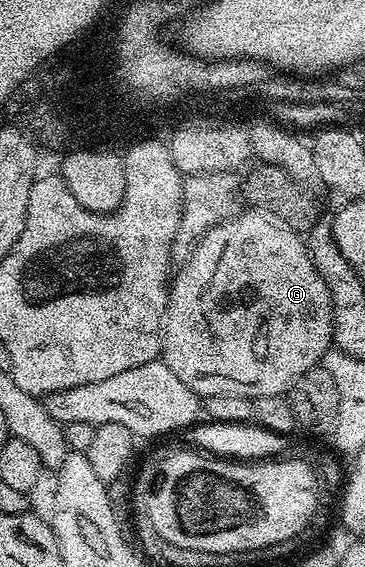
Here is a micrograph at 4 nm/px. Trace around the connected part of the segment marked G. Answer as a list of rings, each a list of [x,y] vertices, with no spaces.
[[[263,210],[241,211],[230,220],[215,224],[205,236],[196,241],[187,260],[179,265],[180,273],[173,275],[168,290],[168,309],[164,315],[162,333],[162,361],[198,397],[247,396],[257,398],[266,395],[285,395],[292,385],[302,378],[308,370],[323,361],[328,349],[333,347],[332,339],[332,299],[326,282],[318,274],[308,253],[308,245],[301,233],[292,231],[287,224],[280,223],[275,216]]]

